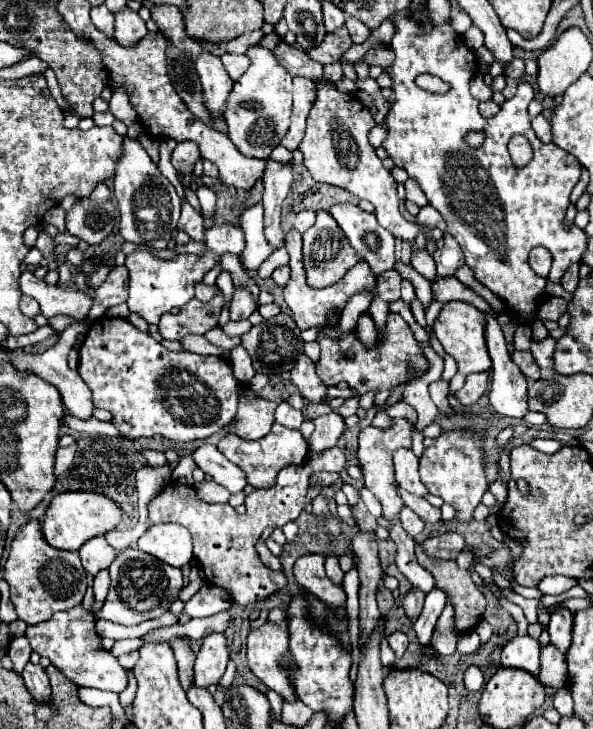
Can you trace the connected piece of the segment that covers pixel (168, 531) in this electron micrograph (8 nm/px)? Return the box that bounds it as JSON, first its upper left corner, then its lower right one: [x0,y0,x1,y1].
[137,524,193,568]

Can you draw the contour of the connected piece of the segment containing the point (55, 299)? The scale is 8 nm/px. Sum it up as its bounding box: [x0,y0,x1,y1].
[19,272,93,318]

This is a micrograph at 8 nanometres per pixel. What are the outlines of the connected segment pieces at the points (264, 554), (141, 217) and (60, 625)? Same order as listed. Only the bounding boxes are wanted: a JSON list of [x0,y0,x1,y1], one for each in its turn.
[[257,542,281,572],[113,136,181,250],[25,606,129,694]]

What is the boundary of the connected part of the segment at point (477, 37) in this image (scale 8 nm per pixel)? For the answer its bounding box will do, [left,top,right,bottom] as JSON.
[465,26,483,50]

